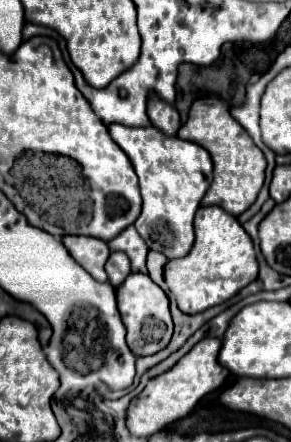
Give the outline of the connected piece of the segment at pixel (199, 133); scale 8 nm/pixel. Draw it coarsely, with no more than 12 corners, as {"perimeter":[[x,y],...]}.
{"perimeter":[[217,96],[197,98],[177,136],[213,158],[201,206],[255,202],[267,162]]}

